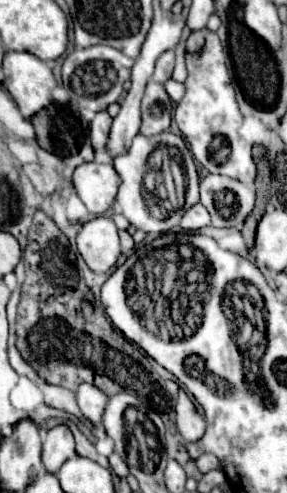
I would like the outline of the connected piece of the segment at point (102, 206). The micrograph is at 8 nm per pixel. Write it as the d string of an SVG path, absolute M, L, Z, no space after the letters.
M82 163L74 169L74 189L94 215L106 213L118 191L118 173L108 163Z

